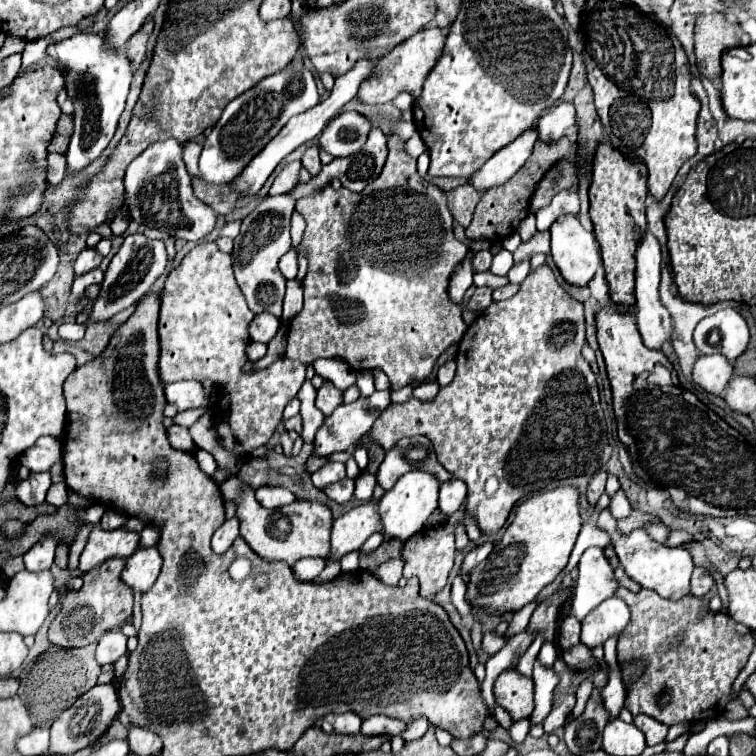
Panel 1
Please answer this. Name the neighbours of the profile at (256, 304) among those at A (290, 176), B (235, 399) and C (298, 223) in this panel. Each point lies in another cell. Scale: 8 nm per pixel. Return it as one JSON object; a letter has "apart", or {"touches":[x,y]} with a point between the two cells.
{"A":{"touches":[279,193]},"B":{"touches":[239,286]},"C":{"touches":[290,230]}}

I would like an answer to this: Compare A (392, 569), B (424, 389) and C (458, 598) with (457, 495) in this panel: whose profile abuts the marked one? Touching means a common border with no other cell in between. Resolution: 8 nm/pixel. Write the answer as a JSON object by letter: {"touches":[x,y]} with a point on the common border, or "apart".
{"A":"apart","B":"apart","C":"apart"}

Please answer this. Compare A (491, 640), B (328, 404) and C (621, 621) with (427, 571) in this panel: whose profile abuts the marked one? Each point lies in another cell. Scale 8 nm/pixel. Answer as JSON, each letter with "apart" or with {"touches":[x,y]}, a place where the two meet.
{"A":"apart","B":"apart","C":"apart"}

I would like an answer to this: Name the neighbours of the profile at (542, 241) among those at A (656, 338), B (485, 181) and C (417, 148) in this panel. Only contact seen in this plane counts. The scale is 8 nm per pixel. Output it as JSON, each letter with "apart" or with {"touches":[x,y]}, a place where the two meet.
{"A":"apart","B":"apart","C":"apart"}

